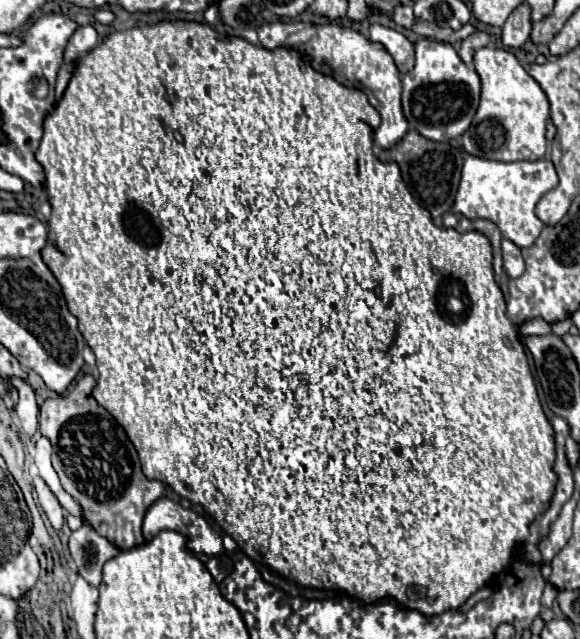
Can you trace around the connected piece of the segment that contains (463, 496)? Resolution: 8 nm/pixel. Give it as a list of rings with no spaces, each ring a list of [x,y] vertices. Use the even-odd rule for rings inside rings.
[[[162,21],[154,27],[144,25],[130,31],[116,31],[106,37],[102,45],[78,59],[64,97],[44,121],[44,137],[36,151],[36,161],[46,171],[52,217],[48,221],[50,235],[42,249],[42,261],[58,279],[66,305],[78,319],[78,329],[96,355],[100,377],[92,395],[124,427],[148,479],[158,479],[172,487],[182,499],[200,505],[252,561],[264,563],[284,579],[312,589],[340,591],[362,601],[360,605],[394,597],[400,605],[420,611],[430,619],[448,609],[458,609],[470,595],[486,587],[528,539],[532,521],[550,507],[558,481],[554,473],[554,429],[536,395],[519,329],[506,317],[504,295],[494,281],[492,247],[488,239],[478,231],[458,233],[432,223],[430,213],[420,207],[406,189],[398,165],[380,163],[374,157],[372,135],[378,125],[380,115],[362,91],[348,89],[330,75],[314,71],[310,59],[294,49],[278,47],[268,51],[250,45],[246,39],[222,41],[212,27],[188,21]],[[148,107],[184,107],[184,111],[148,111]],[[296,199],[320,199],[320,203],[332,203],[332,211],[344,215],[344,219],[376,223],[376,231],[384,231],[384,235],[396,243],[396,251],[404,251],[400,263],[404,263],[404,271],[408,271],[408,275],[404,275],[404,283],[408,283],[408,303],[412,303],[412,311],[420,315],[420,323],[428,327],[440,363],[456,367],[456,379],[460,379],[460,403],[456,403],[460,419],[456,419],[456,431],[444,435],[440,443],[428,443],[428,447],[424,447],[424,459],[412,463],[412,467],[404,467],[404,471],[376,467],[376,463],[368,463],[360,451],[352,451],[352,419],[348,419],[348,439],[344,439],[344,423],[340,423],[336,399],[308,399],[308,391],[300,391],[304,379],[296,379],[296,355],[292,355],[292,343],[288,343],[284,335],[256,335],[256,339],[248,339],[248,335],[236,335],[236,327],[232,327],[232,319],[228,319],[224,287],[220,287],[216,275],[224,275],[224,267],[232,267],[244,247],[252,247],[256,239],[276,235],[276,227],[280,227],[276,215],[280,215],[284,207],[292,207]],[[506,339],[510,339],[510,347],[504,343]],[[414,585],[426,587],[426,593],[418,599],[408,597],[408,589]]]

